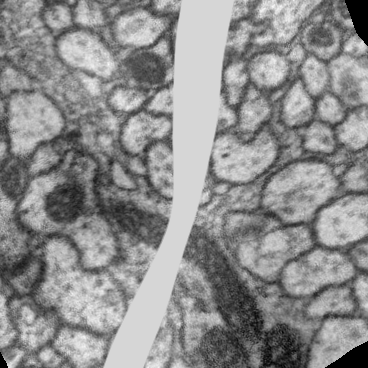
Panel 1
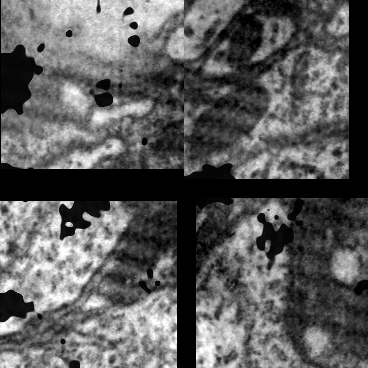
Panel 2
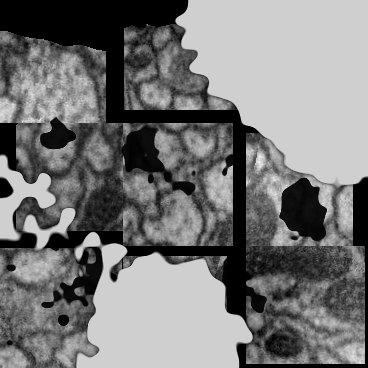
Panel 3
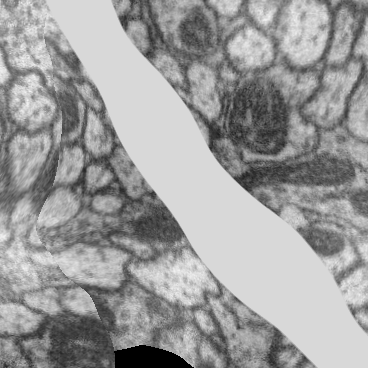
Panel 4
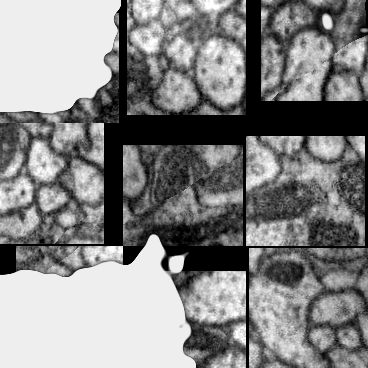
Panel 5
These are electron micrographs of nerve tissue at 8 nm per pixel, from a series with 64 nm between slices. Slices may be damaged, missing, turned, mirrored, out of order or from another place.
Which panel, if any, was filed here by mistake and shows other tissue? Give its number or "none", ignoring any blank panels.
2

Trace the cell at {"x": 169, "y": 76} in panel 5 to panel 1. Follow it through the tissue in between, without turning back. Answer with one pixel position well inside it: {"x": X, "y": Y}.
{"x": 296, "y": 192}

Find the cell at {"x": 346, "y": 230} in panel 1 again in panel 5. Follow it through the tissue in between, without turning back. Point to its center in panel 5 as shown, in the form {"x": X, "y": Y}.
{"x": 220, "y": 73}

